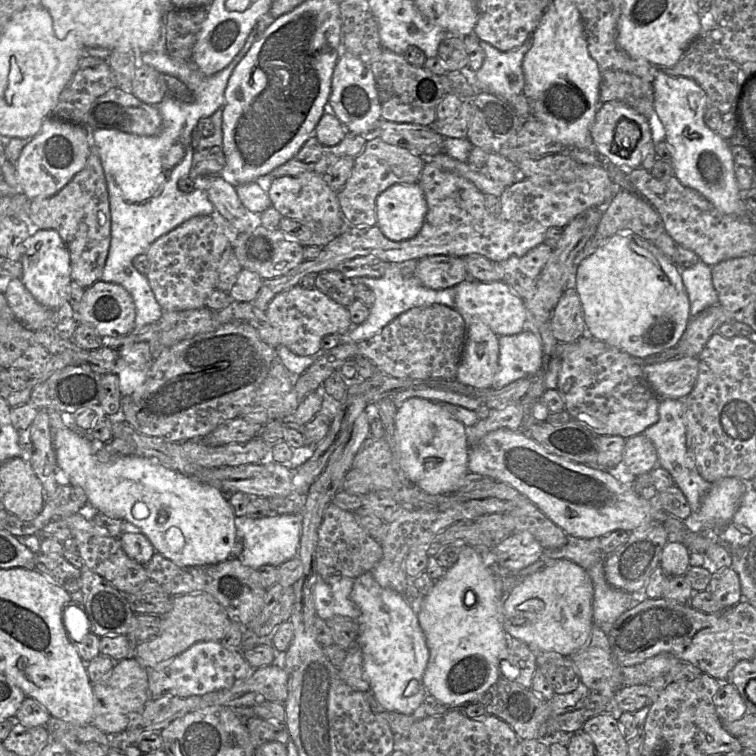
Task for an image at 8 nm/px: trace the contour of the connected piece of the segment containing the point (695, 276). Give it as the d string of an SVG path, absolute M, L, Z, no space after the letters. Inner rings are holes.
M699 260L690 267L680 269L680 274L689 297L691 317L719 303L711 266Z

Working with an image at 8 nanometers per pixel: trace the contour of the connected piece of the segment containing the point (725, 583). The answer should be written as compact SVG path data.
M723 568L713 573L707 591L723 609L730 608L743 600L739 577L731 568Z

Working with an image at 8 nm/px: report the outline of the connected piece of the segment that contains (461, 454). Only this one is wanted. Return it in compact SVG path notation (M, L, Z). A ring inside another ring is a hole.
M412 397L397 408L394 425L397 461L411 484L429 495L457 492L469 473L467 428L433 401Z

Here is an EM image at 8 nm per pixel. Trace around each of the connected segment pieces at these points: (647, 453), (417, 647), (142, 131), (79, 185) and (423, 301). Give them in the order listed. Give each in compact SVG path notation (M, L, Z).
M643 434L625 440L622 466L633 476L650 473L657 465L657 453Z
M371 571L354 579L350 597L360 609L357 642L362 649L363 670L371 693L386 710L405 715L419 714L427 695L423 675L430 652L417 614L403 595L381 587Z
M116 87L92 103L84 126L88 130L153 136L162 129L162 117L157 106L146 104Z
M90 145L90 154L83 169L61 191L48 198L30 201L29 216L33 228L38 230L52 229L59 233L70 253L73 281L86 289L100 280L111 244L111 214L103 167L94 146Z
M395 263L387 264L387 269L382 277L355 277L351 279L352 284L363 284L367 286L374 294L374 303L369 308L367 319L359 325L353 326L341 342L357 343L367 340L379 333L387 324L398 317L400 314L411 308L430 306L433 304L445 305L455 308L455 287L433 290L423 286L415 276L404 276L400 272L399 265Z

